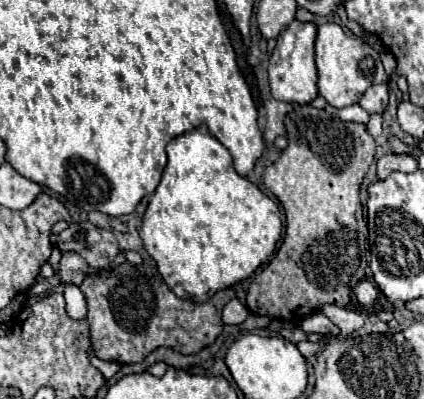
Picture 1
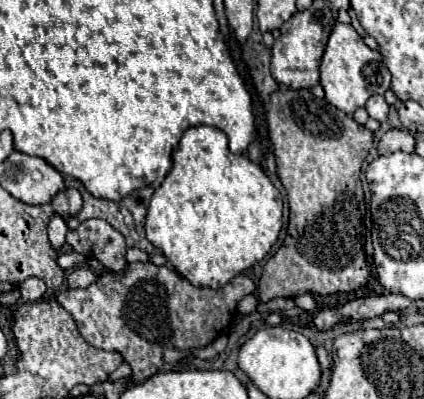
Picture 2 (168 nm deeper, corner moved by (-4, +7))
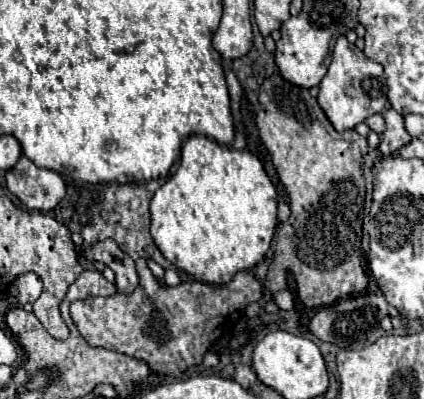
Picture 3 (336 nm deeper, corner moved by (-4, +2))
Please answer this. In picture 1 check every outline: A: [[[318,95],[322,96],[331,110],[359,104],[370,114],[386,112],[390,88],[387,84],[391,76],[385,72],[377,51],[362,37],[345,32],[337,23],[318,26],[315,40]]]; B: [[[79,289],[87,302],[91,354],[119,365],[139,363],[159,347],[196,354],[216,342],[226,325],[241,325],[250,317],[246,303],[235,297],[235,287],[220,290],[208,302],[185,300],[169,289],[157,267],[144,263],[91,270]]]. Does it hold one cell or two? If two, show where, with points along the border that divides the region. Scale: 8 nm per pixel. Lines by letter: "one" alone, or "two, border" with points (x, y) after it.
A: two, border (386, 83), (374, 83), (371, 85), (359, 98), (358, 103)
B: two, border (236, 297), (233, 297), (222, 308), (221, 319), (225, 325)

